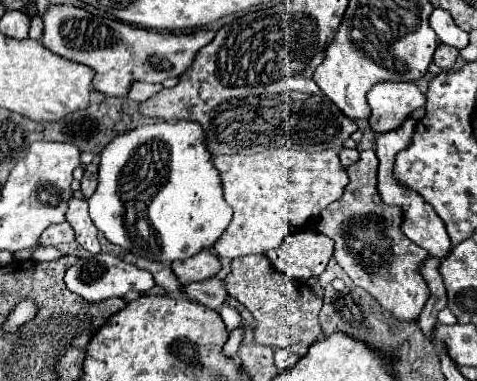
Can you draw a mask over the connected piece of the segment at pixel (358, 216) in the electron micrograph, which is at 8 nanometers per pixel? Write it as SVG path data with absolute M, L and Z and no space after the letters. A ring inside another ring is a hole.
M364 150L360 154L360 160L346 168L348 172L348 186L344 190L344 196L336 202L332 202L320 216L322 222L318 222L318 232L324 236L330 236L334 240L334 258L340 264L340 268L350 276L350 280L370 292L382 308L392 312L400 320L416 320L418 314L424 308L424 302L428 300L428 284L420 274L422 260L430 256L424 248L418 248L412 240L408 240L402 232L402 208L394 208L388 204L382 204L382 198L378 196L378 158L374 150Z

